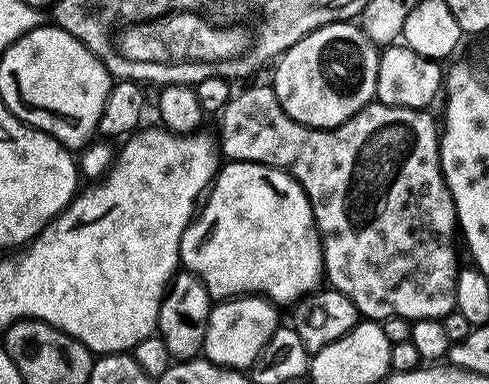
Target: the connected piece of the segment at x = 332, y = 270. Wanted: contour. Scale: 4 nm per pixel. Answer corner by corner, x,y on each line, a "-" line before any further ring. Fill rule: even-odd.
255,84
252,88
247,88
244,92
236,91
234,95
231,96
230,100
221,111
221,118
223,121
219,124
219,136
217,135
218,143
221,145
221,152
224,157
227,155
226,159
228,161
233,160
244,160
245,162
253,162
254,164
267,164
271,168
281,168
283,171
288,172
301,187
305,190
305,194
309,198
311,203
311,209
315,215
315,225
319,228
319,238
323,241
323,270
325,273
325,280
328,285
332,288
336,288
341,294
345,294
349,297
352,302
357,306
360,317
363,318
386,318
388,316
400,316
406,320
412,322
416,320
442,320
444,316
450,314
450,312
455,311
455,291
457,290
457,274
459,273
461,264
460,261
455,261
455,240
457,244
457,221
455,218
455,207
453,206
453,198
449,194
449,186
445,182
443,177
443,171
441,170
441,162
439,161
439,133
440,129
437,127
437,120
431,117
432,113
427,110
420,110
417,108
402,108
401,106
385,106
384,104
378,102
372,102
366,104
363,109
357,114
353,114
353,118
349,118
349,122
345,122
341,126
336,128
310,128
305,126
301,122
297,122
293,118
289,118
289,114
285,114
285,110
281,106
281,102
277,98
274,87
268,86
267,88
263,84

